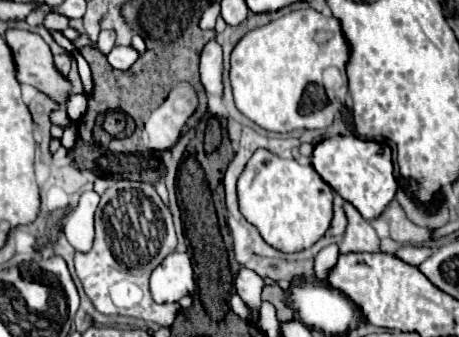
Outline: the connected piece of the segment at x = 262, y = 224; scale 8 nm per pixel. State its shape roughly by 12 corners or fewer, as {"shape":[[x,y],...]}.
{"shape":[[258,149],[238,179],[240,213],[284,253],[330,227],[312,165]]}

